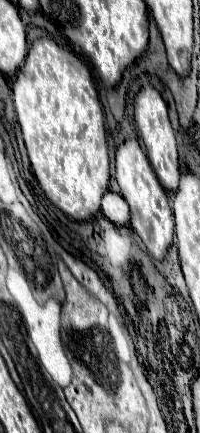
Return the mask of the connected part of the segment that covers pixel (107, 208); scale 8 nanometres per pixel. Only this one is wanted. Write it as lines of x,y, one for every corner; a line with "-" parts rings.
106,191
102,197
102,213
114,225
128,225
130,221
130,207
120,193

